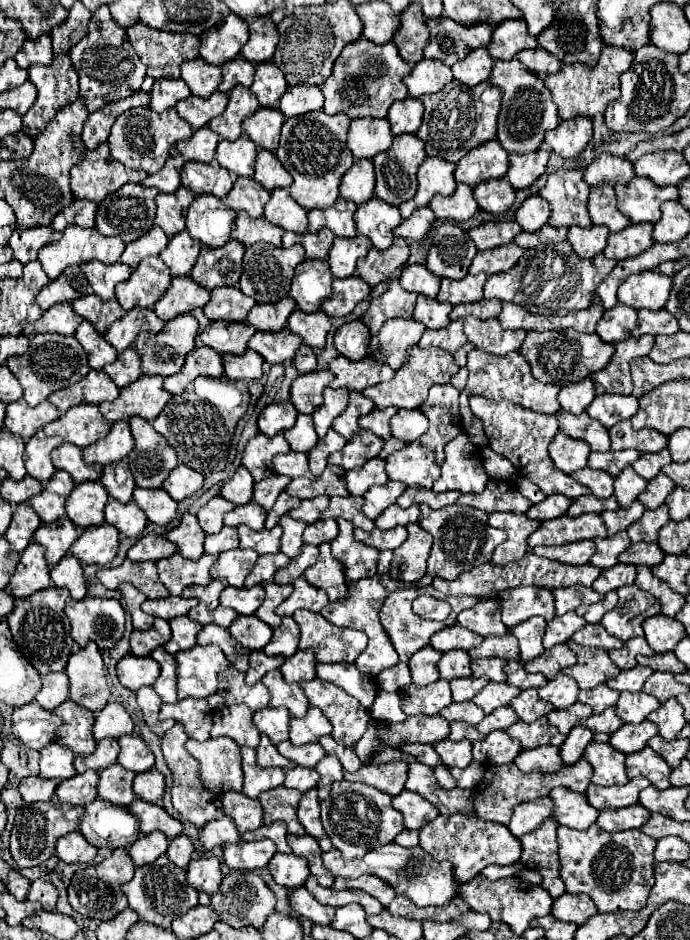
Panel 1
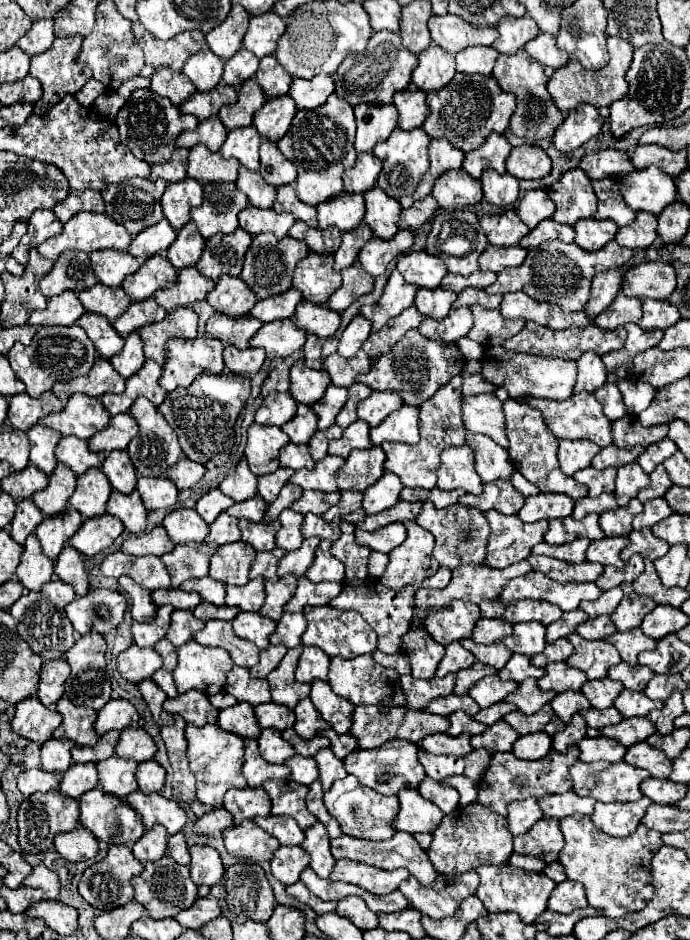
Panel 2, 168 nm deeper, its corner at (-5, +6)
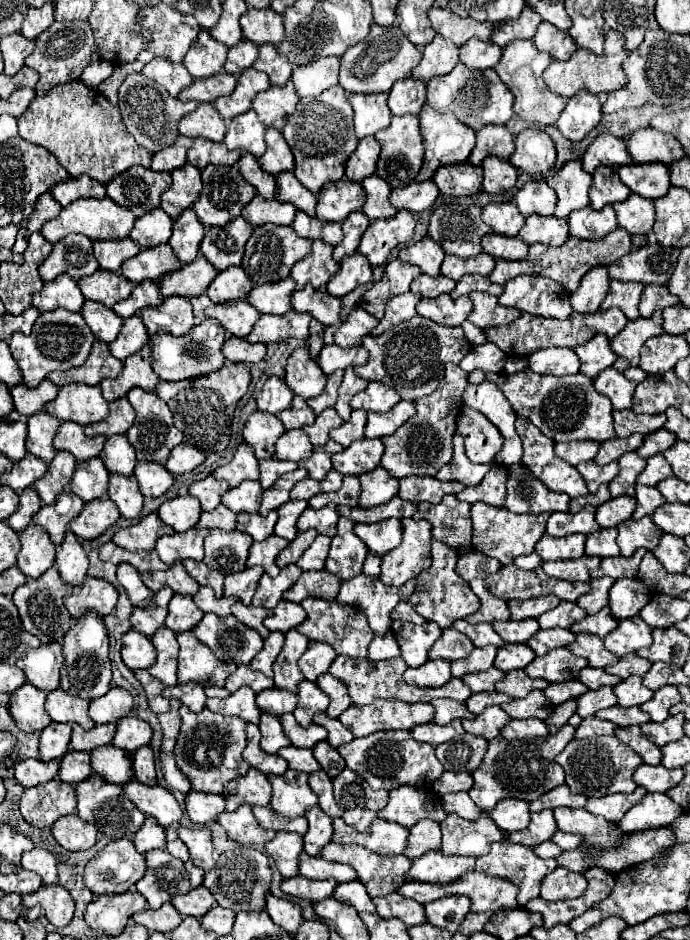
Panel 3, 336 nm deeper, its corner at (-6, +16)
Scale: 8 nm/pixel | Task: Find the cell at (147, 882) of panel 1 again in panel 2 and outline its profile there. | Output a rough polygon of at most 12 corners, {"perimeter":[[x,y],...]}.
{"perimeter":[[170,854],[132,878],[134,900],[154,920],[198,898],[188,866]]}

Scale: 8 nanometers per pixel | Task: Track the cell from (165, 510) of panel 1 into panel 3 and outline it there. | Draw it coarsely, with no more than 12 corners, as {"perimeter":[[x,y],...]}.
{"perimeter":[[137,462],[141,494],[163,496],[173,476],[157,462]]}

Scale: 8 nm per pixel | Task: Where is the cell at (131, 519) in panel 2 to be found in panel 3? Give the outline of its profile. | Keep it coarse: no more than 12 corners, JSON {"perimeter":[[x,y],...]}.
{"perimeter":[[111,476],[109,498],[137,518],[143,494],[133,476]]}

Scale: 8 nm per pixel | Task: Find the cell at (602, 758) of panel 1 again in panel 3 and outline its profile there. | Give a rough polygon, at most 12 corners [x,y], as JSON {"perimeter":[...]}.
{"perimeter":[[587,716],[577,726],[575,738],[613,734],[615,724]]}

